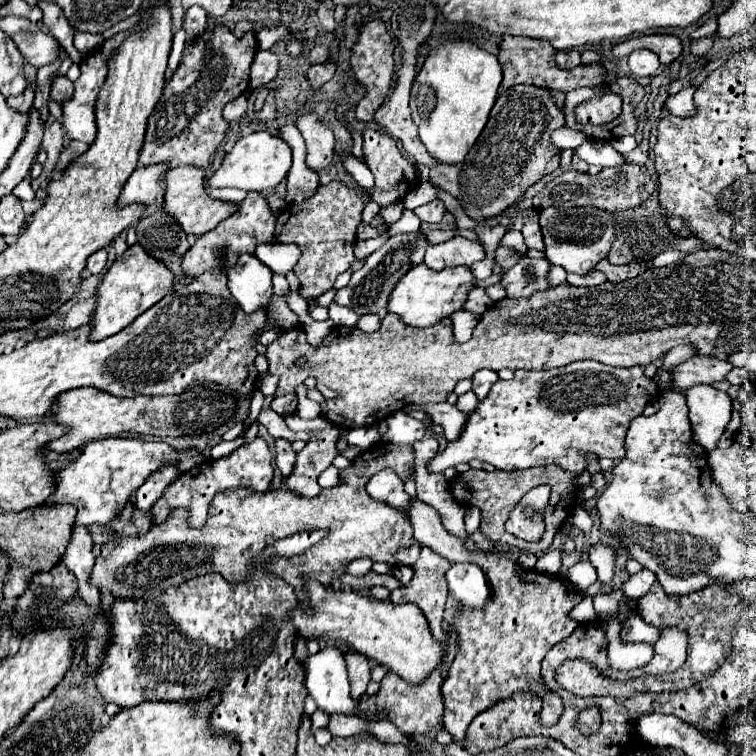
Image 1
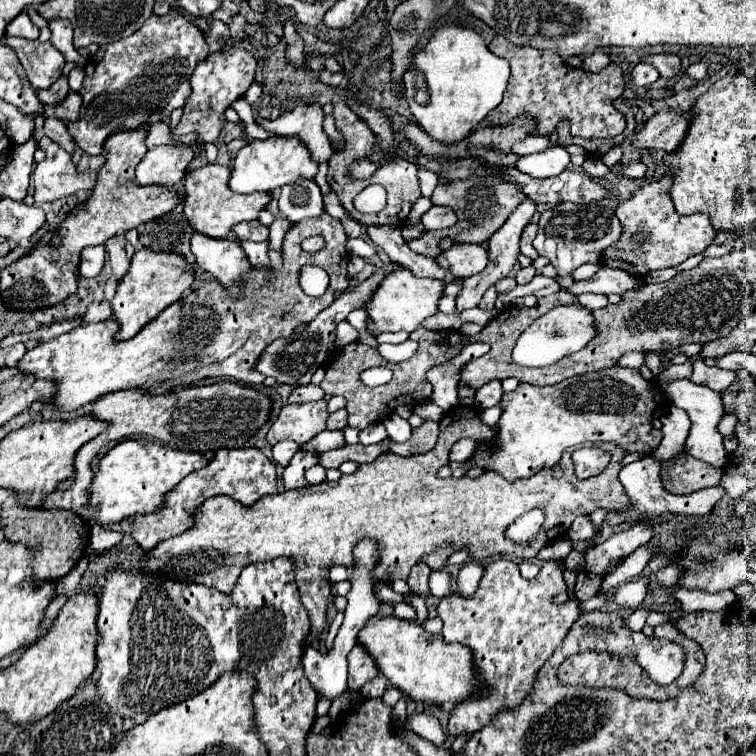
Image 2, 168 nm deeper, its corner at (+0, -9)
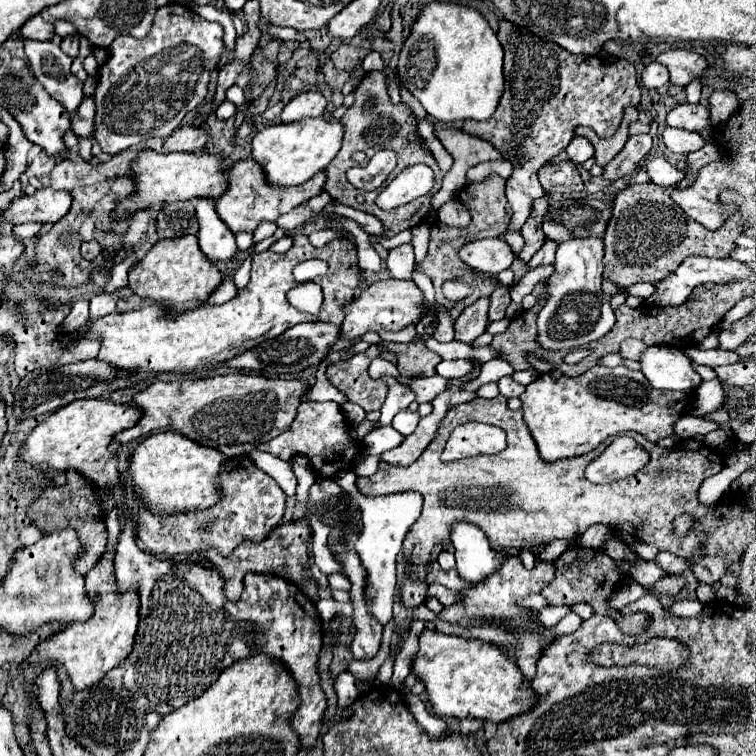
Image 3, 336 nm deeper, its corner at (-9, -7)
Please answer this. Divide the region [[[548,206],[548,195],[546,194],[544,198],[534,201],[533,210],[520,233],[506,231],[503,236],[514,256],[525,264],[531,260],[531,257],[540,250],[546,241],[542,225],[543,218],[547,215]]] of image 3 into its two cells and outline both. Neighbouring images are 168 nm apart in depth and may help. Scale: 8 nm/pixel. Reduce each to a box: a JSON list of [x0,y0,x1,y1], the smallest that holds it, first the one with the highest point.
[[518,194,548,264],[503,231,525,257]]

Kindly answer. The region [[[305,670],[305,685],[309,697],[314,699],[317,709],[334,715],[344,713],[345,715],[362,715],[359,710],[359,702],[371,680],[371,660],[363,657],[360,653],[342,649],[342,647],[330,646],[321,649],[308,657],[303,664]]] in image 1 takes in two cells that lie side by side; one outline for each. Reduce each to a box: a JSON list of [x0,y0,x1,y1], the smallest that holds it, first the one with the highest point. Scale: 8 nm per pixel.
[[303,646,362,715],[344,650,371,703]]

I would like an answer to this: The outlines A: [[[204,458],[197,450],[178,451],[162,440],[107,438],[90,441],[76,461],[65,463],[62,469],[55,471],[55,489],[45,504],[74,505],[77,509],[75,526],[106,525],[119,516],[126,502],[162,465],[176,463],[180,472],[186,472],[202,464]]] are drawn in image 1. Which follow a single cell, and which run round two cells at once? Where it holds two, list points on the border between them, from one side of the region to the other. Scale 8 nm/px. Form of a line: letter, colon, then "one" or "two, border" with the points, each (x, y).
A: one

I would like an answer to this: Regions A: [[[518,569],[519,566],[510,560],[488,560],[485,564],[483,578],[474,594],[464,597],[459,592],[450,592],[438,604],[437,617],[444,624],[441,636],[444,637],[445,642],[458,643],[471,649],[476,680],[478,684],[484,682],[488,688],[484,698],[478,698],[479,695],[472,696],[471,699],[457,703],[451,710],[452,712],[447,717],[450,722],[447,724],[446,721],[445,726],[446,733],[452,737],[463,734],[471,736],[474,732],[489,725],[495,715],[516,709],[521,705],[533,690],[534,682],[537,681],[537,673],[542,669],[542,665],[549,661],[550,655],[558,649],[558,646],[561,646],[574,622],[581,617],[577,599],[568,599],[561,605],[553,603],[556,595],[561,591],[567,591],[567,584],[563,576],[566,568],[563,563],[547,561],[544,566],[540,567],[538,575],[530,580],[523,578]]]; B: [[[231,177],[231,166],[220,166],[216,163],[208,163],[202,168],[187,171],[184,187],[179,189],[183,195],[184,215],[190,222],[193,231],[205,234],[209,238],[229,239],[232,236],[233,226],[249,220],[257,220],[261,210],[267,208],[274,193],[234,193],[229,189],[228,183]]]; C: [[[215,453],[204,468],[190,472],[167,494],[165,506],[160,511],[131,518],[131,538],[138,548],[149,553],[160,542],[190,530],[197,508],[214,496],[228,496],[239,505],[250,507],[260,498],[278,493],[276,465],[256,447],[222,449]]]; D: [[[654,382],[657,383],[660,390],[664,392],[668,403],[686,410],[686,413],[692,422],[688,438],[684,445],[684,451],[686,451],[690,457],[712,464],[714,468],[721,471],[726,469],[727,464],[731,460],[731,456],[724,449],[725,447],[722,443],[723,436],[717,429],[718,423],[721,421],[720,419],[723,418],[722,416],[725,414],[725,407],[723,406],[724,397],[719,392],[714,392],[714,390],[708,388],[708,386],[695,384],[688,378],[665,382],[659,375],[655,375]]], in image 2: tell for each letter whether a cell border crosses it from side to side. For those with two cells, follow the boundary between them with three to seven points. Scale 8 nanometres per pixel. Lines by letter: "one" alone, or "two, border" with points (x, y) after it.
A: one
B: one
C: one
D: one

